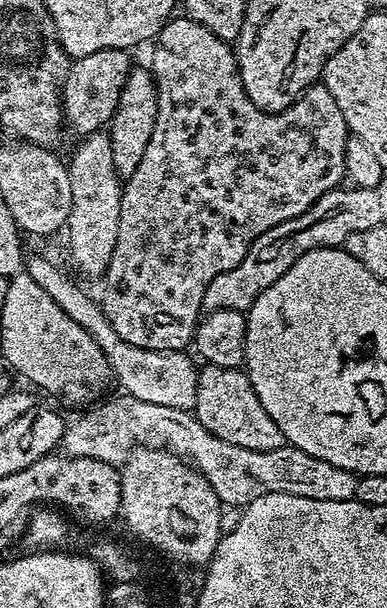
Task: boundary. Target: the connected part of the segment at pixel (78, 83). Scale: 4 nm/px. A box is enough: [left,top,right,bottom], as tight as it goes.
[61,48,132,134]

